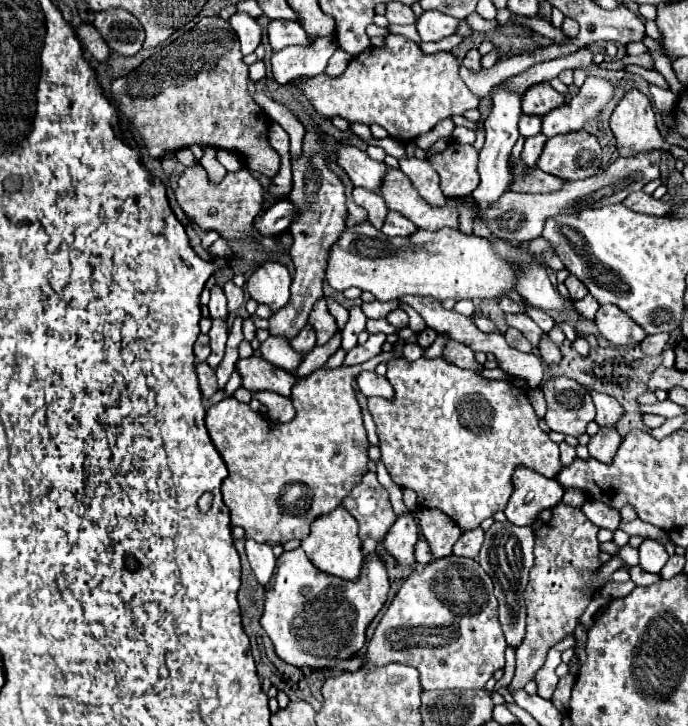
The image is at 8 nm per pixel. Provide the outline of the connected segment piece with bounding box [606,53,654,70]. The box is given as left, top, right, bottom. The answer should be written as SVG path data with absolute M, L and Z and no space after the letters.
M648 53L640 54L637 56L625 55L620 60L606 63L606 67L609 69L618 70L618 69L621 69L622 67L624 67L625 65L634 64L634 65L641 66L648 70L653 70L654 61L651 59L652 59L652 57Z

